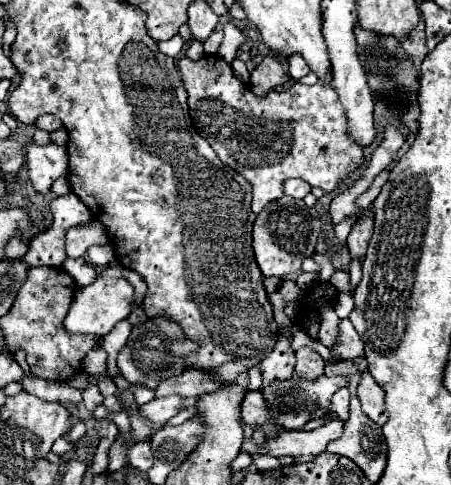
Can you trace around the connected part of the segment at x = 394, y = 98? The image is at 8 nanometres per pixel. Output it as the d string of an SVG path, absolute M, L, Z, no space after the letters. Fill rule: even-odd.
M356 25L356 43L360 49L360 61L366 69L368 75L368 87L370 93L378 99L384 99L390 107L398 109L398 121L414 135L418 135L418 117L420 117L420 107L418 107L418 69L412 63L412 57L406 53L406 47L396 39L396 37L386 37L378 35L372 31L364 31L362 27Z

